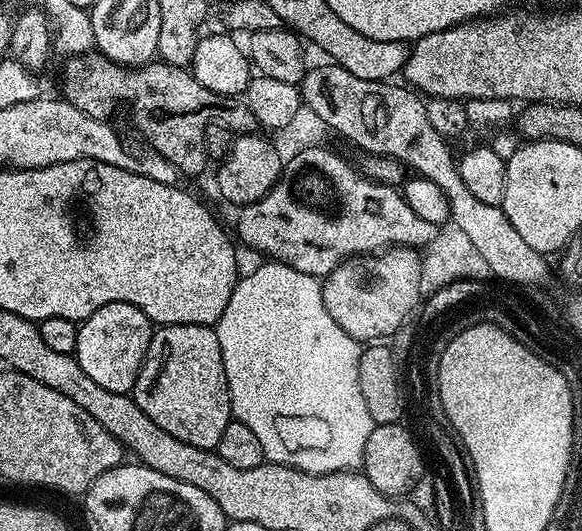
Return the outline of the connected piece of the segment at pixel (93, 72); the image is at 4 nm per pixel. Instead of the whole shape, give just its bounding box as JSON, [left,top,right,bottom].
[61,52,258,175]

